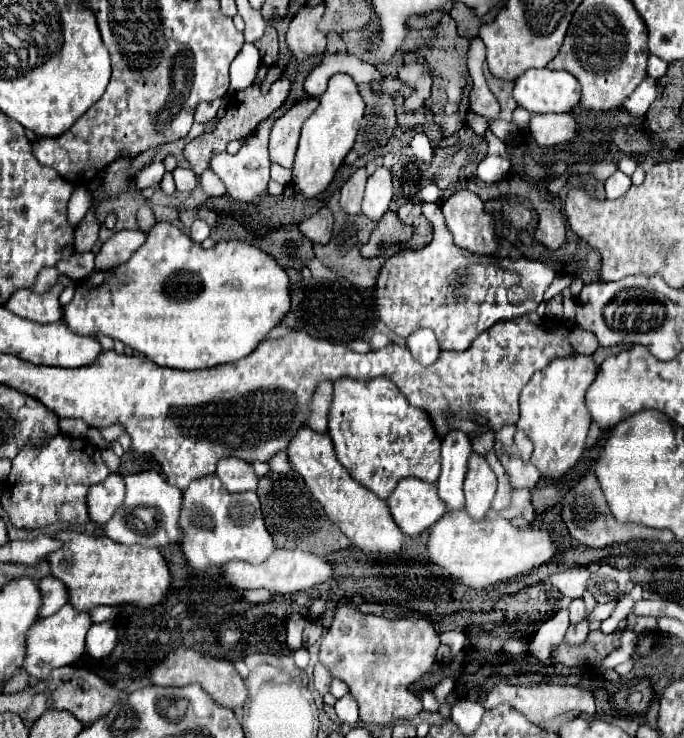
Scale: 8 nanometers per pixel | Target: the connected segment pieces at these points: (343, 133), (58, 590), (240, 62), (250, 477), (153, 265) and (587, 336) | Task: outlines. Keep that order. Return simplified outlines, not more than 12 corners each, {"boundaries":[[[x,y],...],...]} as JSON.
{"boundaries":[[[332,76],[302,126],[292,166],[298,194],[328,188],[354,146],[362,96]],[[52,576],[38,582],[40,618],[56,614],[68,602],[68,590]],[[244,44],[230,64],[230,94],[256,82],[260,54]],[[236,456],[218,460],[216,476],[228,492],[256,490],[252,464]],[[158,222],[64,322],[158,366],[248,356],[290,280],[240,240]],[[582,332],[582,342],[570,344],[576,354],[594,354],[598,340]]]}

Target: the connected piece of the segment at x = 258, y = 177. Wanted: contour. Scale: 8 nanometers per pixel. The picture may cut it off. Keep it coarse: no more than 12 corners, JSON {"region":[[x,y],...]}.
{"region":[[294,104],[280,106],[250,132],[236,154],[220,152],[210,168],[228,194],[250,202],[270,180],[268,136]]}

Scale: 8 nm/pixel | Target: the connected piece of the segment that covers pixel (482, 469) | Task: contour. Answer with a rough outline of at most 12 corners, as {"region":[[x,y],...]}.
{"region":[[472,452],[464,478],[466,512],[482,520],[496,494],[496,476]]}

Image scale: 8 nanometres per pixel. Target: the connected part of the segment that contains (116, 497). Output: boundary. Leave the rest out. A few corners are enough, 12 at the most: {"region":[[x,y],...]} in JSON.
{"region":[[110,474],[88,492],[92,524],[106,524],[124,500],[124,480]]}

